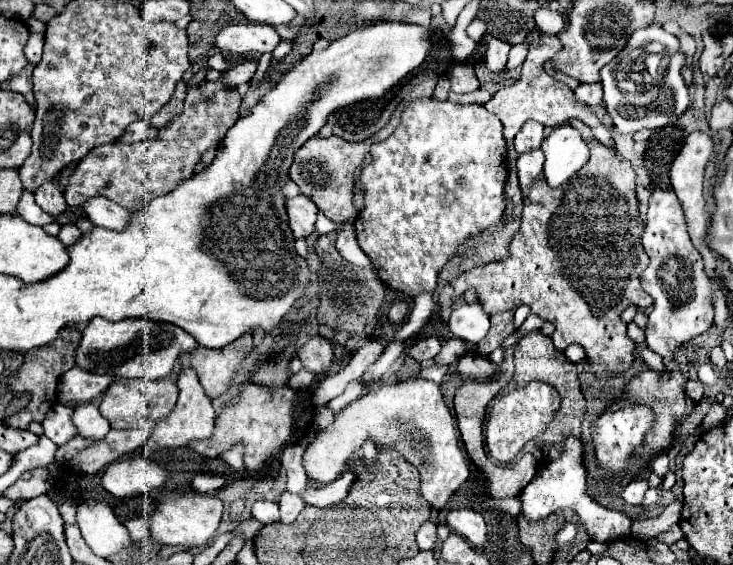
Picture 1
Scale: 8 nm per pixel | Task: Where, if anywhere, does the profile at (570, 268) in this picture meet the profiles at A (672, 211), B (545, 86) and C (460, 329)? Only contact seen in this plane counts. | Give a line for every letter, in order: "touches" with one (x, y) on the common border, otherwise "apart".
A: touches (645, 269)
B: touches (603, 143)
C: touches (483, 308)

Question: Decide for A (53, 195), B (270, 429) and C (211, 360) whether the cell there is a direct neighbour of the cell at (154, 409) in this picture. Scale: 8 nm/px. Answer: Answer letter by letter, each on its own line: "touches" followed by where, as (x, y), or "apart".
A: apart
B: apart
C: apart

